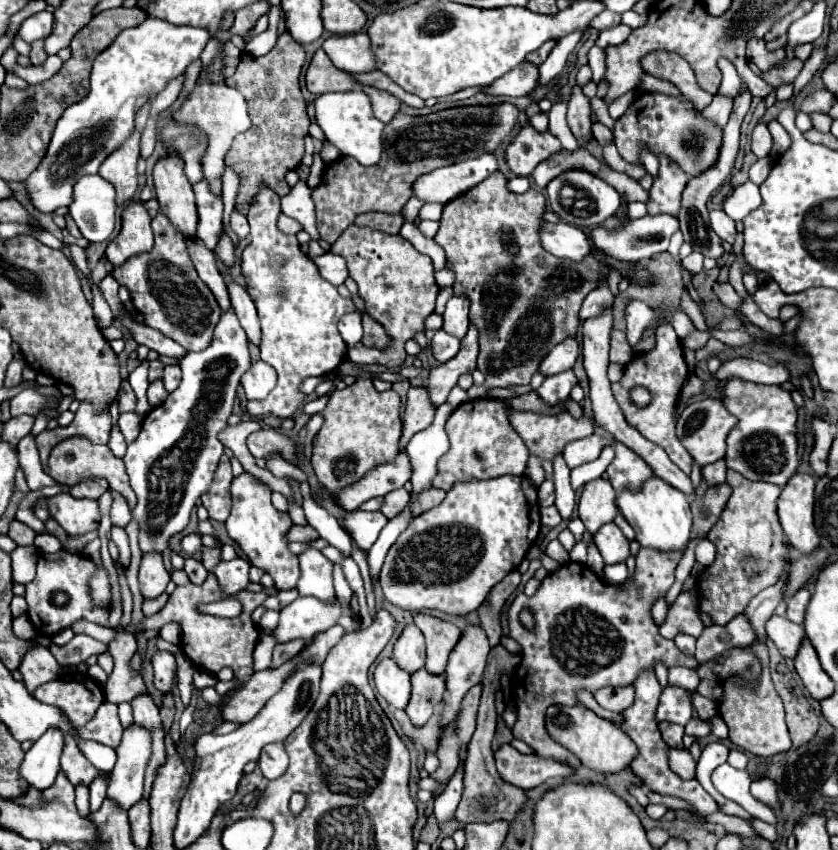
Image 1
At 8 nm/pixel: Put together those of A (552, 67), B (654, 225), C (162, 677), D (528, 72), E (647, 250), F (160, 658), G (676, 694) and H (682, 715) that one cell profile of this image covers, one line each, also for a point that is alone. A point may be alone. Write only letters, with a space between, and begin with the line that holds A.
A
B E
C F
D
G H

